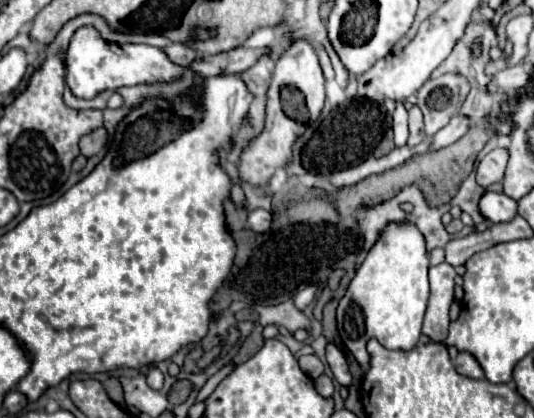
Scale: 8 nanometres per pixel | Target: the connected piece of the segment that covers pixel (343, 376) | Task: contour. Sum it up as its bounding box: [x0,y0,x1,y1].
[327,343,351,387]

